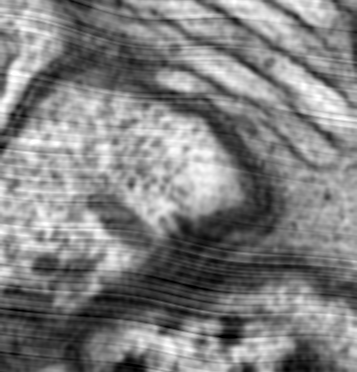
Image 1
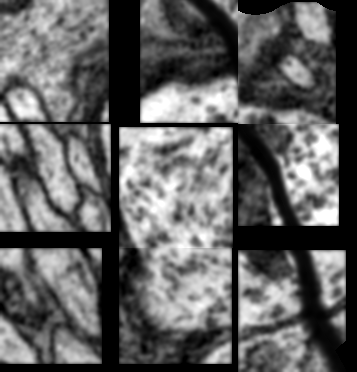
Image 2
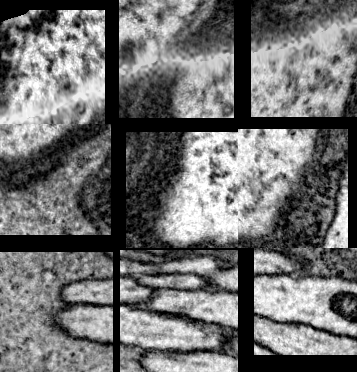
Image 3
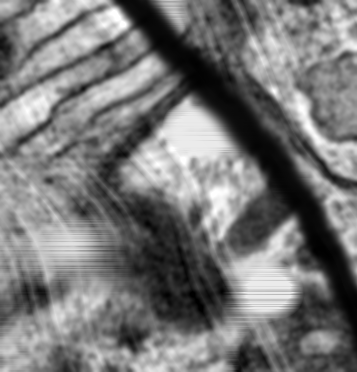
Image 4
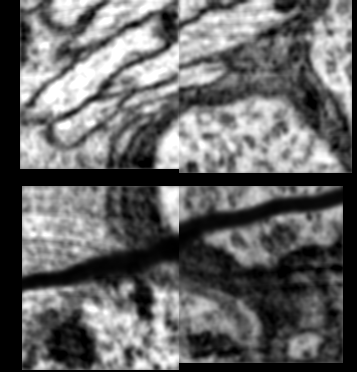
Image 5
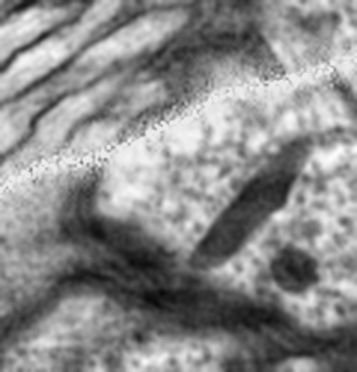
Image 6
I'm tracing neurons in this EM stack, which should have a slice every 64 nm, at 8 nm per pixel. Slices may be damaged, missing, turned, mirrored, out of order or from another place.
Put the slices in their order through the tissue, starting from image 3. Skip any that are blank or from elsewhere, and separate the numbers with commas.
3, 5, 1, 4, 6, 2

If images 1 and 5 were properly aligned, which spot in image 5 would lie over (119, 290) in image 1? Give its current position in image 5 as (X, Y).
(212, 266)

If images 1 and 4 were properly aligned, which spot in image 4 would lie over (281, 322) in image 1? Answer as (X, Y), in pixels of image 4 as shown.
(85, 321)

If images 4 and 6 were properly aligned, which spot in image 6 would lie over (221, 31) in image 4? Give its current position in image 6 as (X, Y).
(248, 19)

